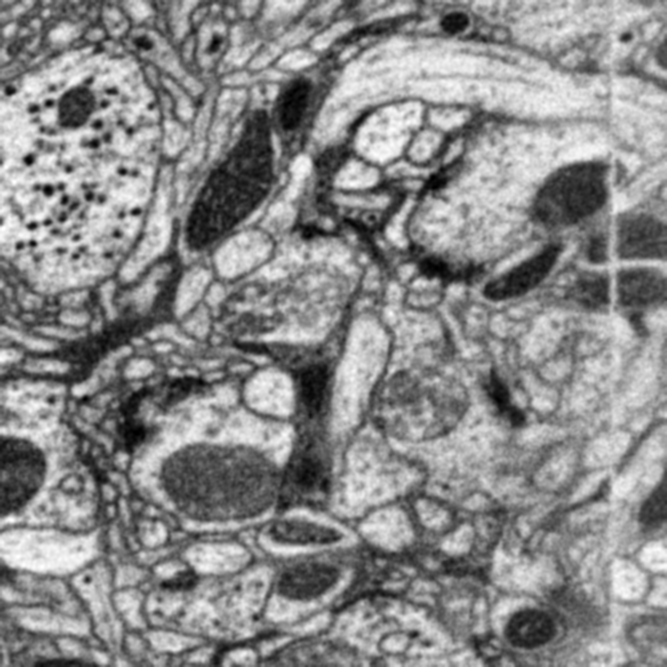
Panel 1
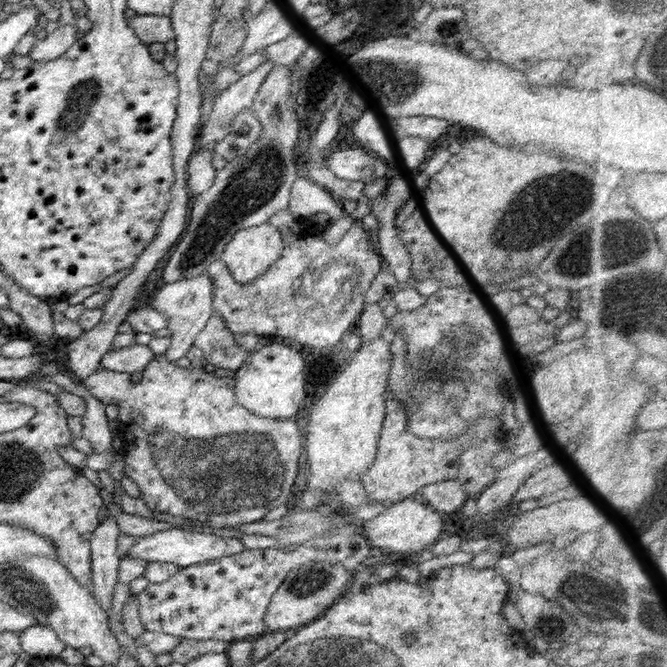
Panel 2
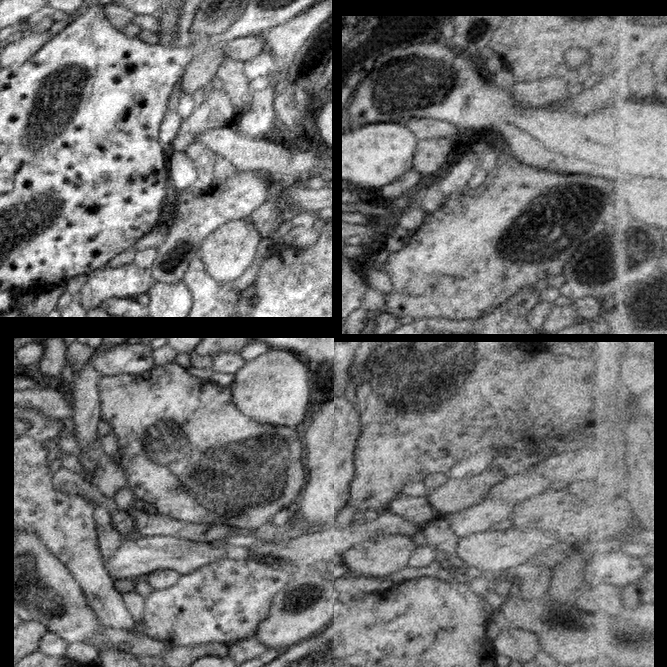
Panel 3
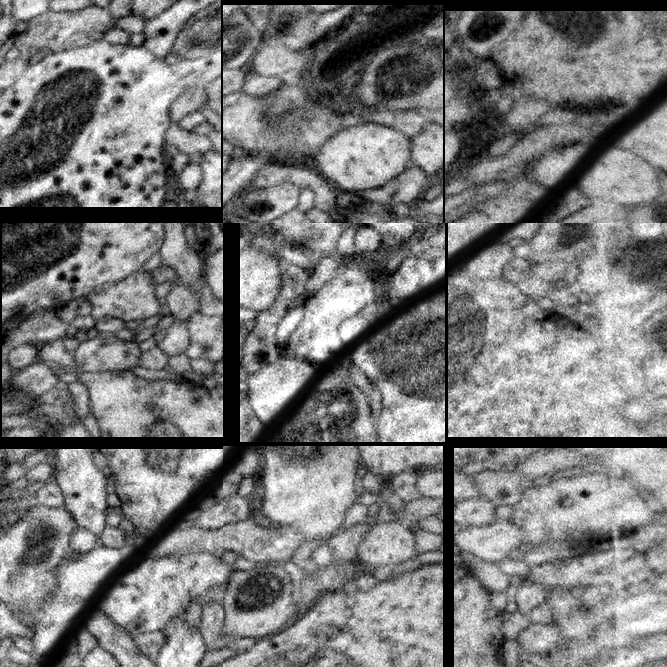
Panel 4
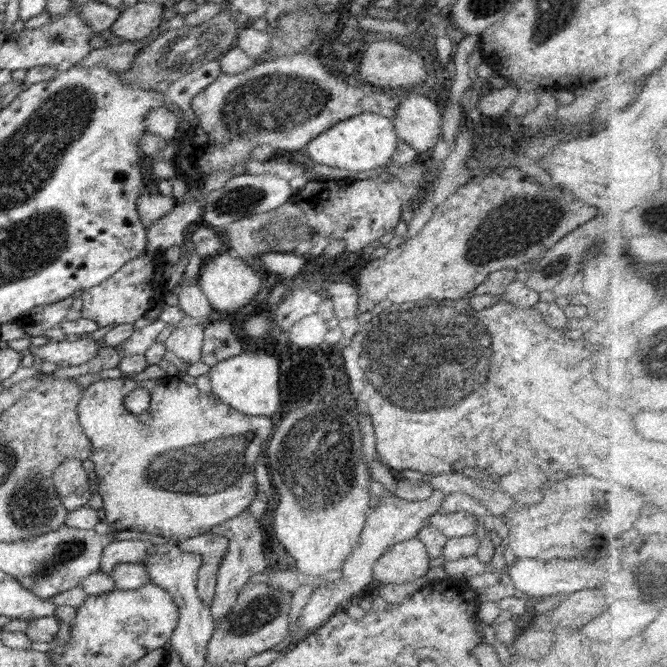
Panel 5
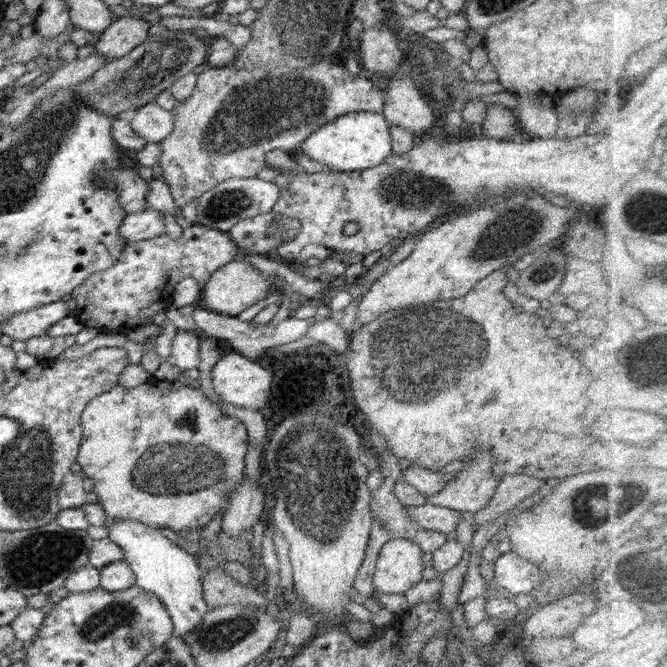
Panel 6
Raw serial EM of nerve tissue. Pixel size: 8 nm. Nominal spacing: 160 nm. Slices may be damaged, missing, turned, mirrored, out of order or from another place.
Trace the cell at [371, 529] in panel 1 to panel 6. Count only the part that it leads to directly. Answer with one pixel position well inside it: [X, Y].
[400, 563]

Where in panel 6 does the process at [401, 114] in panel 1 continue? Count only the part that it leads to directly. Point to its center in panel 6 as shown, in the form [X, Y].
[359, 141]

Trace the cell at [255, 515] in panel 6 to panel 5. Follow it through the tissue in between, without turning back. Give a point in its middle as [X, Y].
[244, 559]

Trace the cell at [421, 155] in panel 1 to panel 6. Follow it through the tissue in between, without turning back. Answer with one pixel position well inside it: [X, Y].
[404, 106]

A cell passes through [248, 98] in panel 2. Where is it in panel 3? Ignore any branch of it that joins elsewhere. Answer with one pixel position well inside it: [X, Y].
[219, 112]

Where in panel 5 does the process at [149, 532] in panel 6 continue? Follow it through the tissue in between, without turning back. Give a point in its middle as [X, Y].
[171, 568]

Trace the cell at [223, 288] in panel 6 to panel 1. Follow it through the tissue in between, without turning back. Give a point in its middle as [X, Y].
[238, 255]

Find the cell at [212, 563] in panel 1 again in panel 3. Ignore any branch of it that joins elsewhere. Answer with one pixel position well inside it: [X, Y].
[143, 556]

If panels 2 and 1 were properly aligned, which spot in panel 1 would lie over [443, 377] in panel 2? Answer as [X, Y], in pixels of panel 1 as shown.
[429, 386]

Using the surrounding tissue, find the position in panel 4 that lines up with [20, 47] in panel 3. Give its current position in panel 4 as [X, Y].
[24, 52]

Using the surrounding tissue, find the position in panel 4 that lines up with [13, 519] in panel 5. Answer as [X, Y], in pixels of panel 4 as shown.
[25, 535]

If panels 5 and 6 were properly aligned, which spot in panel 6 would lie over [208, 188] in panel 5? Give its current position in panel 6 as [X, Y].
[208, 188]

